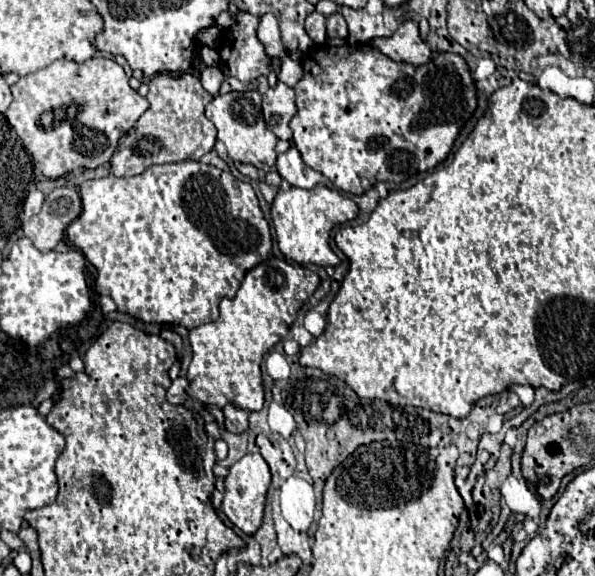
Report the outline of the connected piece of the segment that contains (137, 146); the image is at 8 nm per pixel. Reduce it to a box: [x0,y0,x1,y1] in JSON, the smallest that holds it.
[111,73,215,177]

